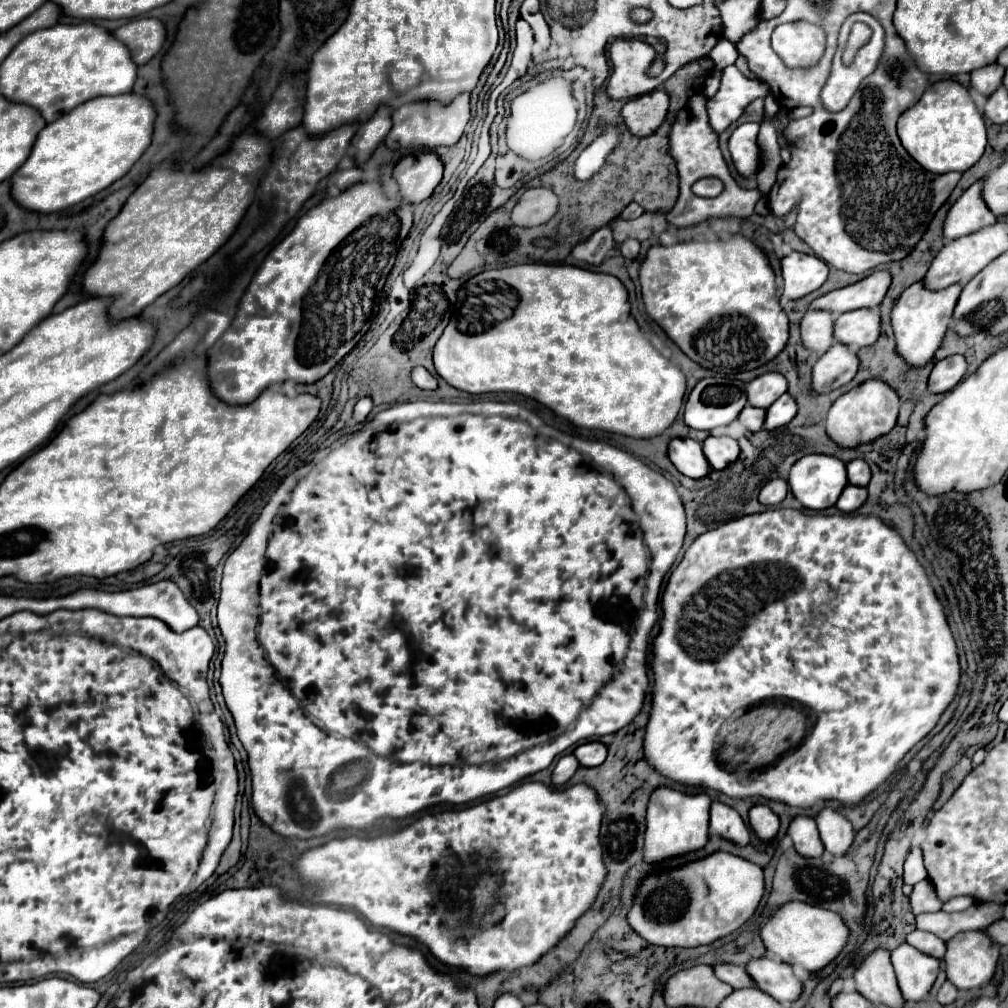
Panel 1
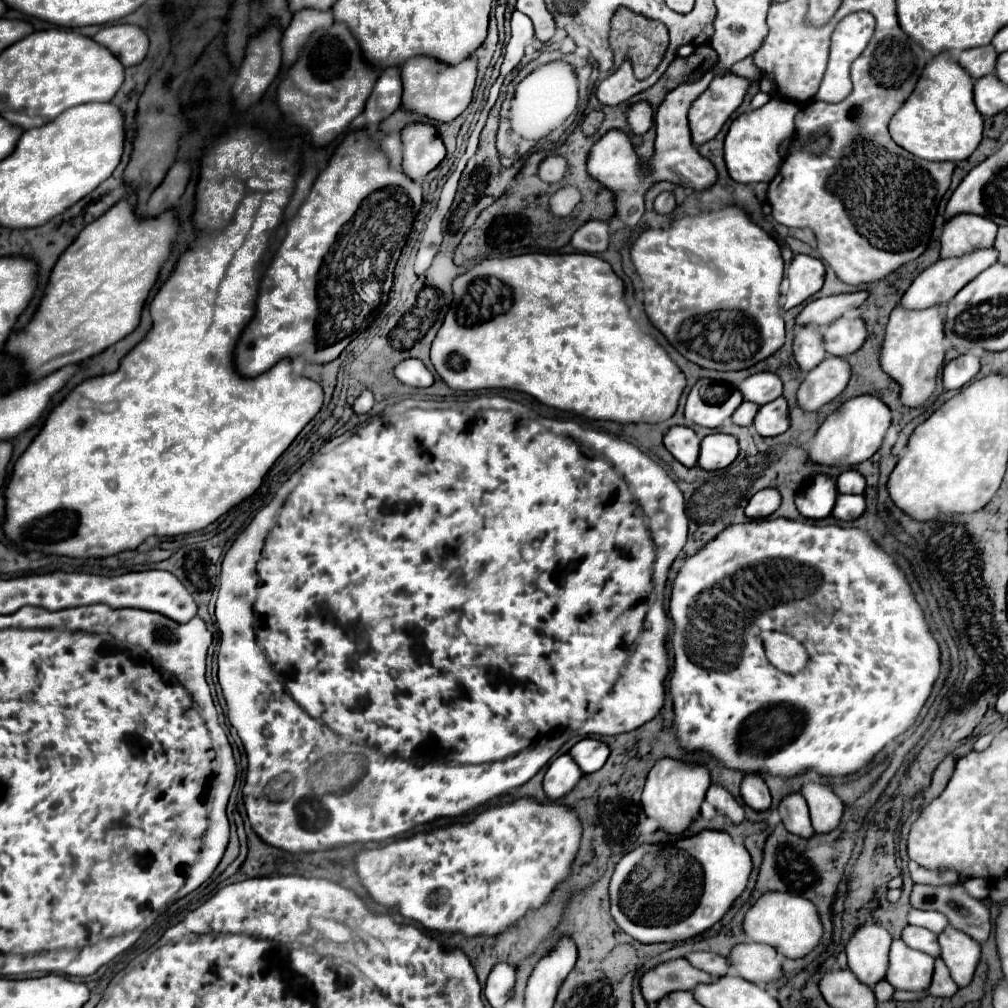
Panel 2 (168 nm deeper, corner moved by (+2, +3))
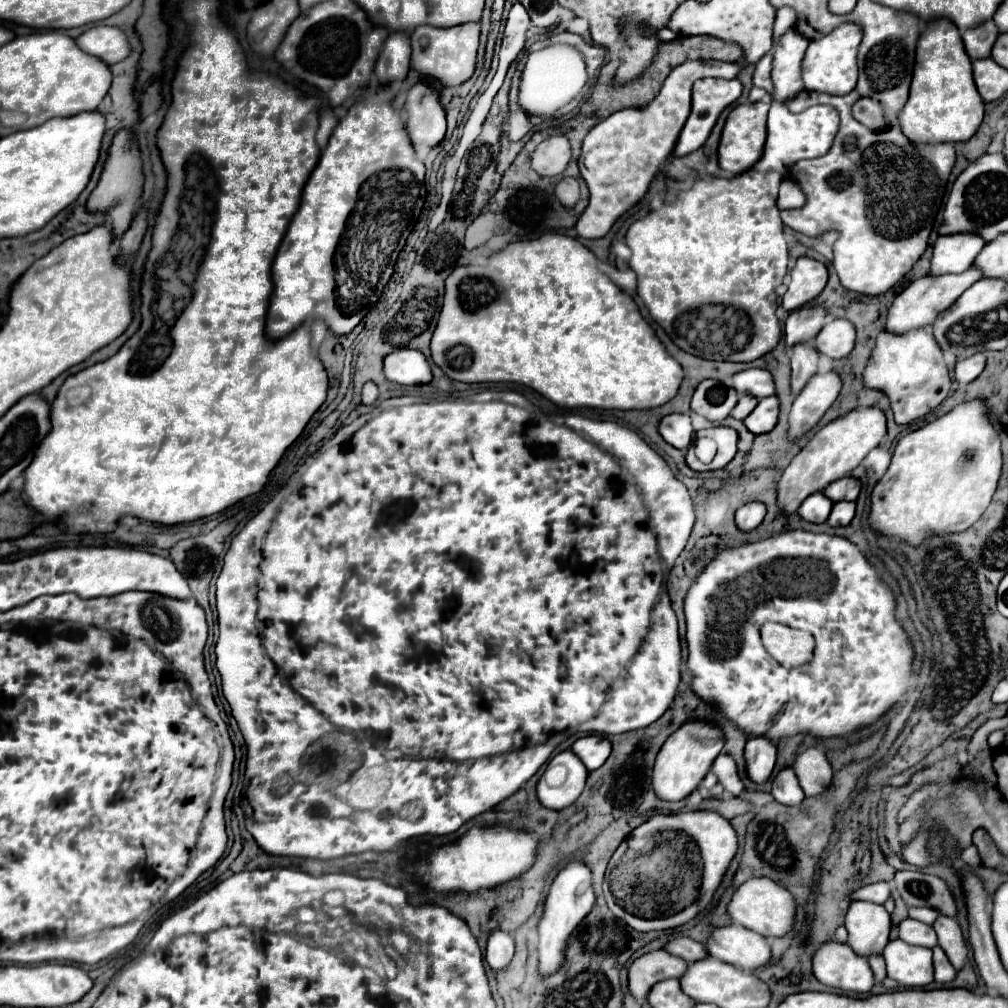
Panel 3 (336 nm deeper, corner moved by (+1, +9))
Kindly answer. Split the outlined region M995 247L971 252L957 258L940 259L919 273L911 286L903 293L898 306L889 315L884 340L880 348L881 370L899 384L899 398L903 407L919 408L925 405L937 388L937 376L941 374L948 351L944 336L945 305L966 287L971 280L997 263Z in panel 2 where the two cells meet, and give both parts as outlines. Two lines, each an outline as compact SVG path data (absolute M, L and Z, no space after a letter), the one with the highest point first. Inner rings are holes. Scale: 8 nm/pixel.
M989 247L971 252L970 255L937 260L935 264L925 268L913 280L911 286L903 293L898 306L907 309L907 311L922 311L931 307L944 307L963 287L966 287L966 284L969 284L971 280L974 280L986 268L996 264L997 258L995 247Z
M897 306L889 315L884 340L880 348L881 370L899 384L899 398L903 407L919 408L925 405L937 388L937 376L941 374L948 351L944 336L946 307L931 307L922 311L907 311Z

